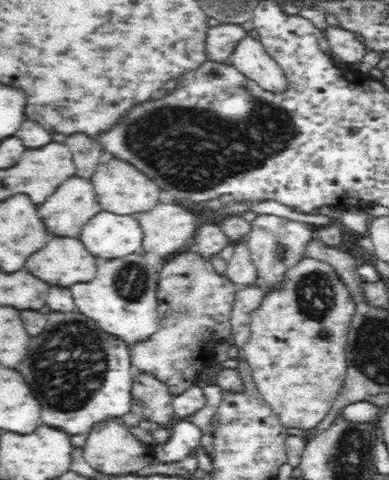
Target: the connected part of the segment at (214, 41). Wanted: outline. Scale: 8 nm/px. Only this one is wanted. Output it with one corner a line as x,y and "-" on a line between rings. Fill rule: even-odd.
222,23
211,27
206,34
205,49
208,59
216,62
228,62
231,52
248,33
240,26

